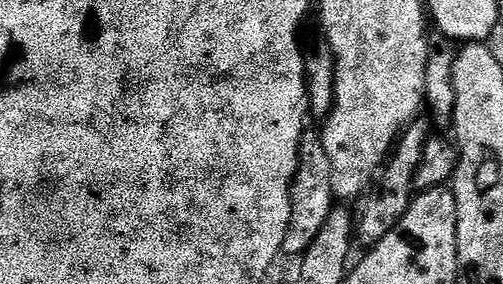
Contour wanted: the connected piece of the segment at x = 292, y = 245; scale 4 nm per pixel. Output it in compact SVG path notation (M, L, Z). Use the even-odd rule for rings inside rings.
M303 131L300 150L298 151L298 169L290 187L290 228L284 234L282 252L285 255L301 257L302 253L316 242L320 226L328 220L328 214L336 207L334 191L330 185L330 167L328 154L324 154L322 137L317 131Z

